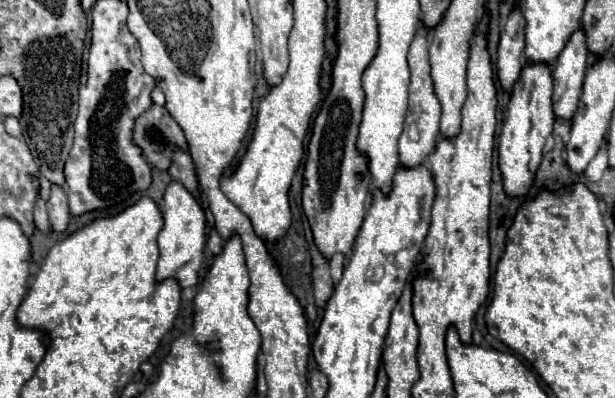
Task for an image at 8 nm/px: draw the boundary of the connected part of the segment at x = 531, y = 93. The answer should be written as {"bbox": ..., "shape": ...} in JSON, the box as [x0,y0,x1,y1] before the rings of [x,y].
{"bbox":[498,64,554,198],"shape":[[[548,64],[524,66],[512,98],[508,102],[508,118],[498,138],[498,166],[504,178],[504,192],[510,198],[526,196],[534,184],[536,170],[542,162],[542,150],[546,138],[552,134],[554,112],[552,112],[552,70]]]}

